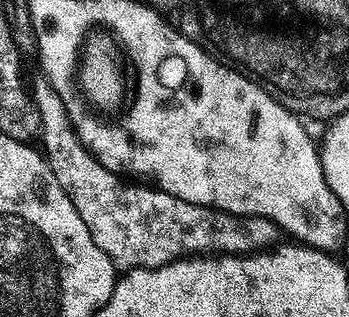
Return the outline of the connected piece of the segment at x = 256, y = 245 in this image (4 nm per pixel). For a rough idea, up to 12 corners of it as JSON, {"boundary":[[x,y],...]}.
{"boundary":[[41,70],[29,90],[58,185],[116,269],[278,241],[101,166]]}

